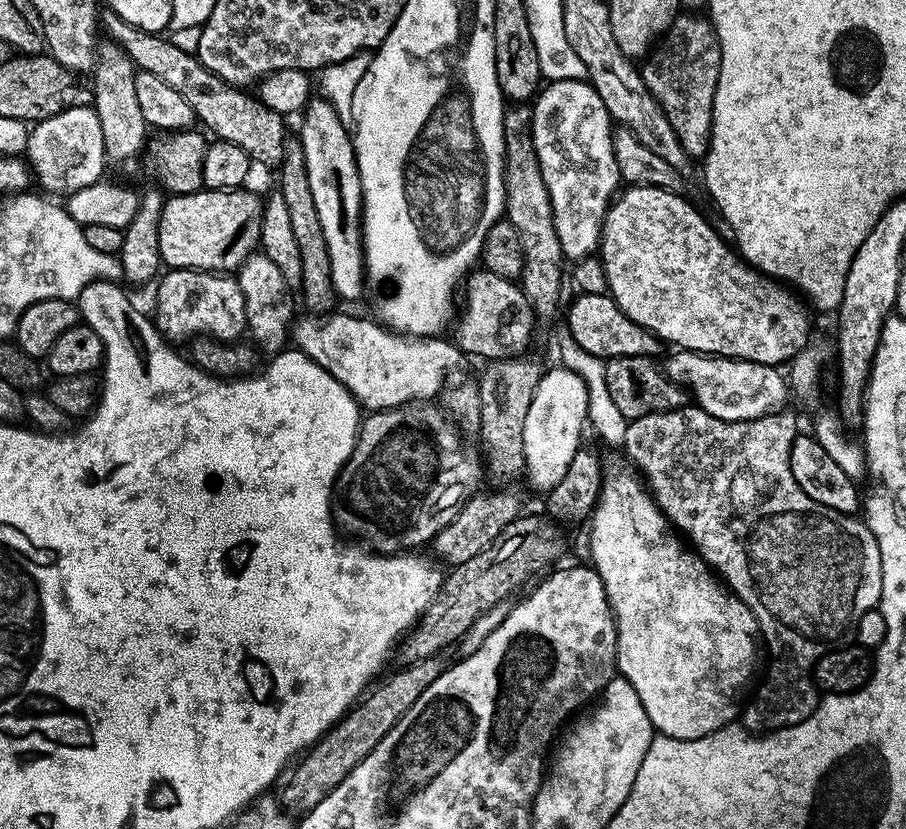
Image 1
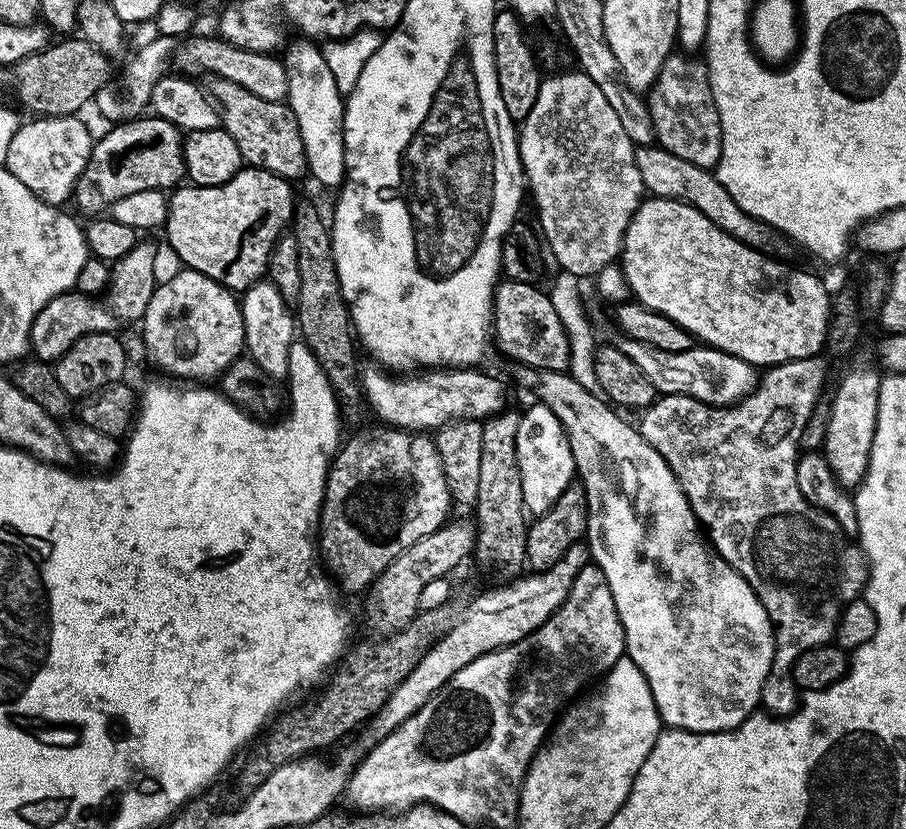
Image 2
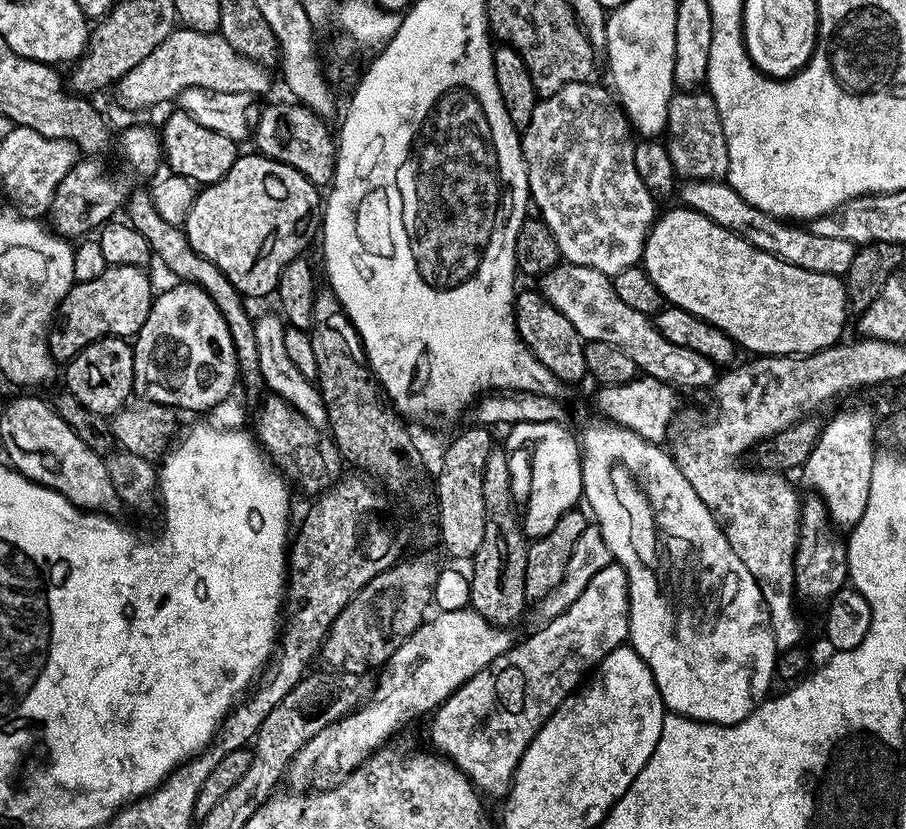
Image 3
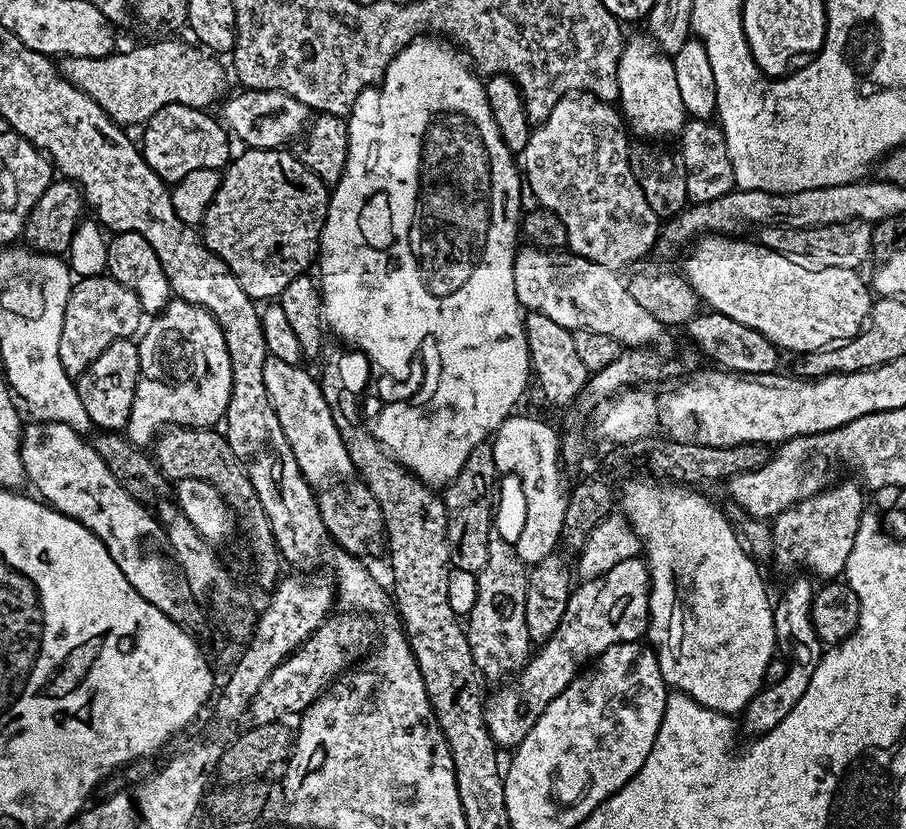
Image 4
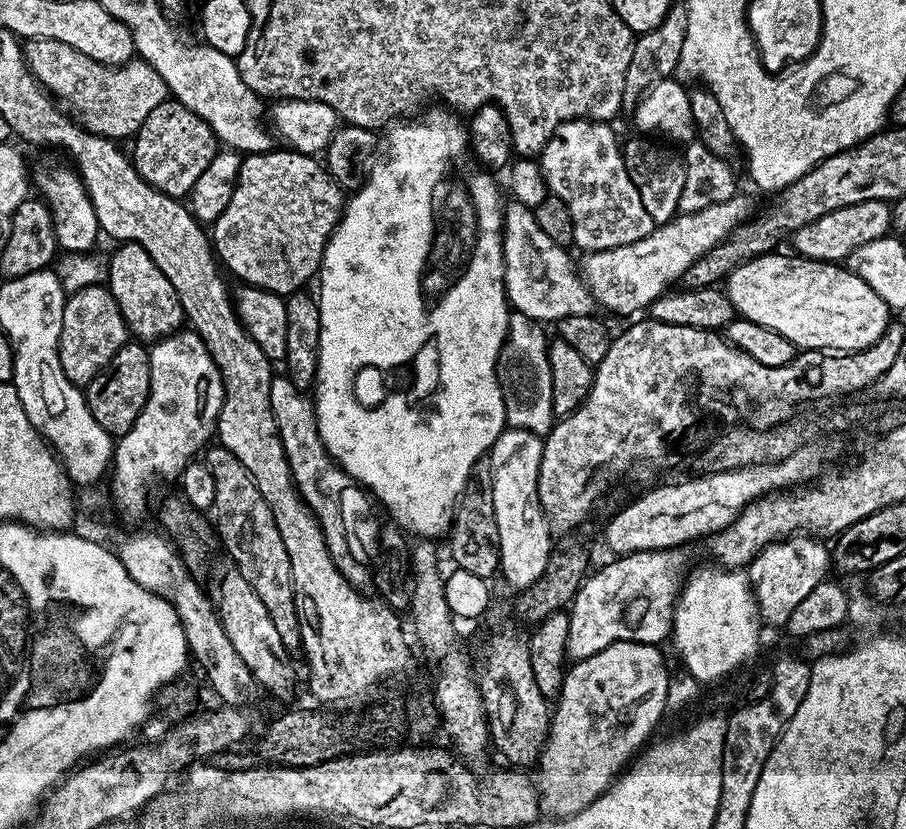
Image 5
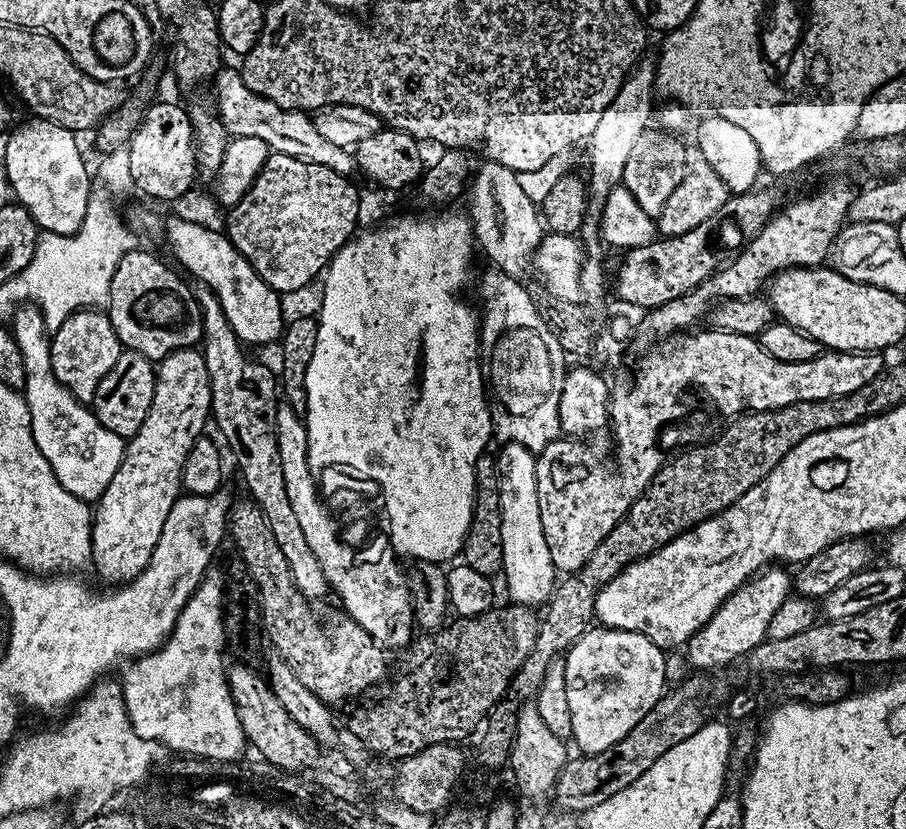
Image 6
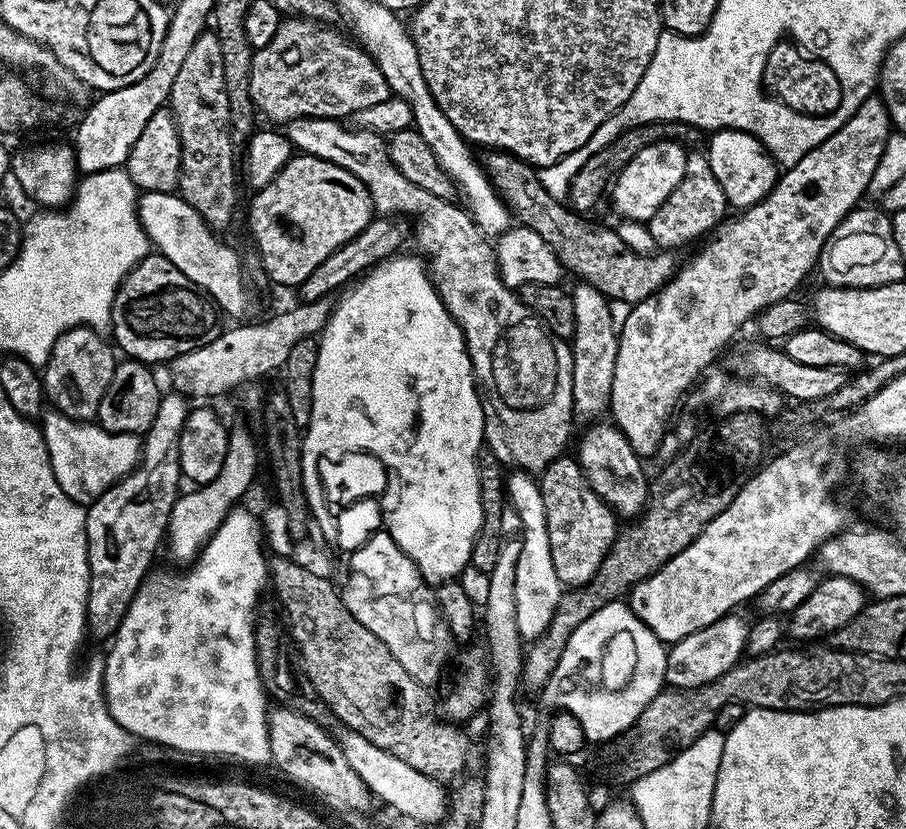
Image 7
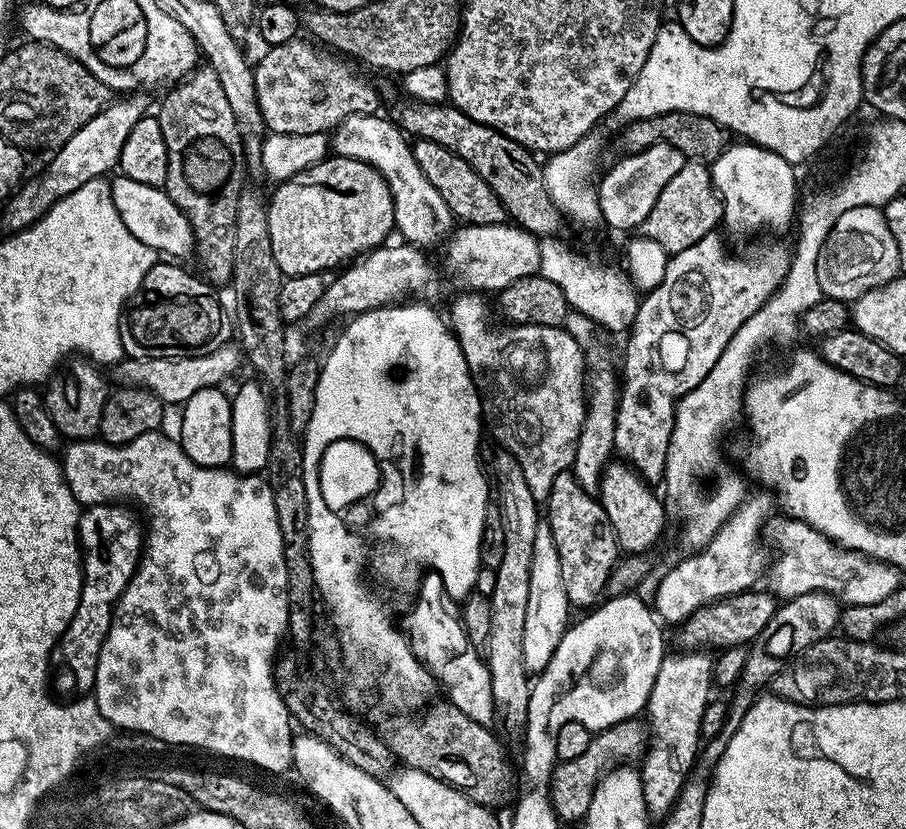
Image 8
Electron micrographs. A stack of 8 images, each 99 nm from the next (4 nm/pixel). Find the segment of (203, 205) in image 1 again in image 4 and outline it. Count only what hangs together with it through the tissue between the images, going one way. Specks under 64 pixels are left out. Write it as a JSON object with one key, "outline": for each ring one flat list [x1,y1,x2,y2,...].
{"outline":[[248,148,238,156,223,169,218,190,206,210,202,239,230,266,238,286,251,300,268,302,279,298,294,278,309,271,311,264,313,267,328,217,330,188,301,162,299,155,291,156,288,150]]}

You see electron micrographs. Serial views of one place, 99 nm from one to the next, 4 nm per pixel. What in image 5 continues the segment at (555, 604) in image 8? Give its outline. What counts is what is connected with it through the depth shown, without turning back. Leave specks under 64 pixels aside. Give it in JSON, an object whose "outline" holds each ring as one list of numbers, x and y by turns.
{"outline":[[521,428,501,432,490,449,494,514,500,539,500,572,515,590,526,589,539,578,554,547,554,536,548,530,538,498,538,470,543,449,541,437]]}

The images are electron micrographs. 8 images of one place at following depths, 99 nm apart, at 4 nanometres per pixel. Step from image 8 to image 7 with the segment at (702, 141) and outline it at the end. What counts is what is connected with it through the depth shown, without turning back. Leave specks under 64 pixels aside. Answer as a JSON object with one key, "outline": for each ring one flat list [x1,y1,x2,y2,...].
{"outline":[[660,120,657,124,640,124,637,128,627,128,610,146,598,150,578,170,578,174,572,179,570,187,566,192,566,200,573,212,588,214,588,211,599,202,600,198,605,197,609,182,613,179,614,173,624,168,638,154,638,150,659,145,661,142,675,142,680,146,696,146,702,136,701,129,694,124,683,124,680,120]]}

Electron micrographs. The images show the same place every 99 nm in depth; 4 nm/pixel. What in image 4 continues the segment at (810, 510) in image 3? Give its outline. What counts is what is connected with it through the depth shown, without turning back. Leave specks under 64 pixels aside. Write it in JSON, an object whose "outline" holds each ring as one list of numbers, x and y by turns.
{"outline":[[796,574,796,577,785,586,780,601,775,601,772,613,776,652,791,663,783,679,779,679,774,685,761,687,756,697,745,706,742,713,743,731,745,728,746,731,752,732,751,734,763,734,774,730,774,726,778,726,778,722,782,722,782,718,786,718,786,714,790,714,790,710,798,706,798,698,802,698,802,694,806,694,810,687,810,678,814,678,814,670,818,670,818,662,822,655,822,645,812,621,813,595,813,577,808,574]]}

